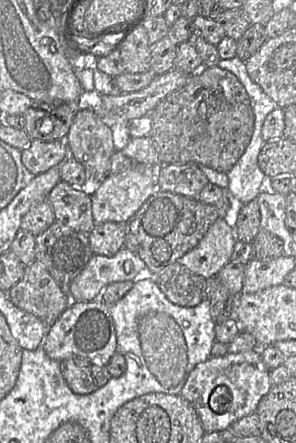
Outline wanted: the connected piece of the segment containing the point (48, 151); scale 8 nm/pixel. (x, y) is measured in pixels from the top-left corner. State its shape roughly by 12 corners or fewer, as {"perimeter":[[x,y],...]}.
{"perimeter":[[66,139],[31,140],[21,160],[32,175],[69,156]]}

